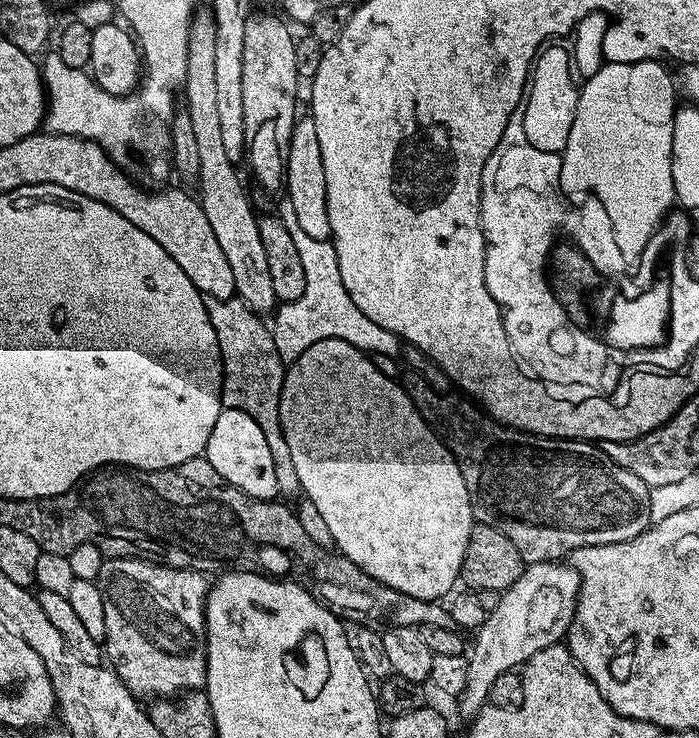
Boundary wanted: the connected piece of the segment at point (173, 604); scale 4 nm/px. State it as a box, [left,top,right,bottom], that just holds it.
[95,558,206,698]

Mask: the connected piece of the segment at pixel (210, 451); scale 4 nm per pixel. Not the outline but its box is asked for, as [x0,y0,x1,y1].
[206,407,278,499]

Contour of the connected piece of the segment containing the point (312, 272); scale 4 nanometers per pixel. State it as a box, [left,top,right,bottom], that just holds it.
[270,198,402,366]

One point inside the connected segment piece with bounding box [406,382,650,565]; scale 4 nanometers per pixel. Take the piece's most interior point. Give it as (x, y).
(549, 496)

